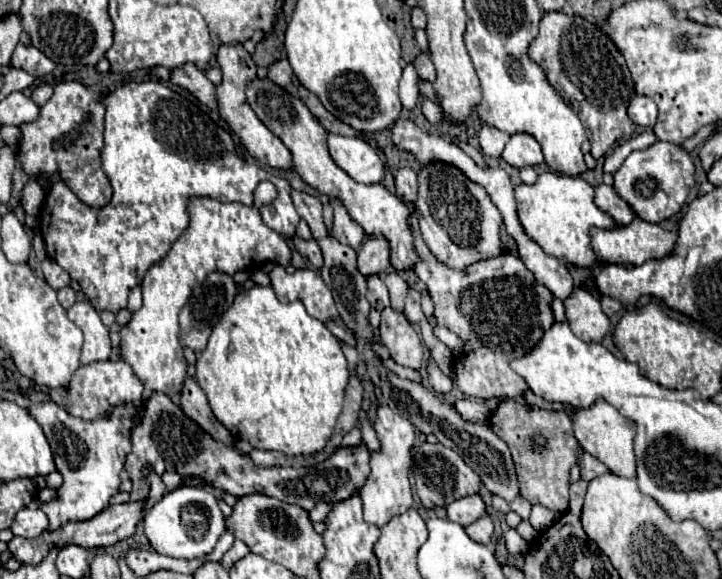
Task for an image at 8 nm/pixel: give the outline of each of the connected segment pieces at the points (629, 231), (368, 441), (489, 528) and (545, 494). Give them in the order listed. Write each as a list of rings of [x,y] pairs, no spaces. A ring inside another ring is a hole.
[[[633,218],[633,222],[629,226],[615,226],[615,228],[589,228],[589,236],[591,236],[591,248],[597,256],[597,262],[603,264],[631,264],[631,266],[639,266],[649,258],[663,258],[667,252],[671,252],[677,234],[663,230],[659,224],[651,224],[645,222],[641,218]]]
[[[363,418],[360,420],[360,427],[362,433],[362,440],[369,449],[370,452],[376,452],[380,450],[380,442],[377,439],[376,432],[370,422]]]
[[[483,516],[483,520],[477,520],[475,524],[465,528],[467,536],[479,544],[489,544],[493,536],[493,520],[489,516]]]
[[[507,400],[493,412],[491,428],[501,440],[507,442],[513,454],[521,496],[531,504],[541,504],[553,512],[565,512],[569,504],[569,470],[575,464],[577,450],[571,418],[565,412],[543,408],[527,410],[523,404]]]

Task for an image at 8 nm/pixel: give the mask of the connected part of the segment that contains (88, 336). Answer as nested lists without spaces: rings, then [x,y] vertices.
[[[89,300],[75,302],[67,310],[69,318],[81,328],[85,342],[81,350],[81,364],[93,364],[99,360],[107,360],[111,354],[111,340],[109,340],[109,330],[101,322],[97,310]]]

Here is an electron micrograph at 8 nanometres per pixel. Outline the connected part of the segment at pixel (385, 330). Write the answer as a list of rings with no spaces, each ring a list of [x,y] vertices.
[[[385,308],[381,312],[379,340],[397,364],[415,370],[423,366],[423,344],[417,330],[393,308]]]

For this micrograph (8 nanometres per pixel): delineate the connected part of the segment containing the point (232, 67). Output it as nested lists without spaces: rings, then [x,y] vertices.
[[[241,44],[235,46],[219,46],[215,52],[215,60],[221,68],[221,84],[215,86],[215,96],[217,96],[217,106],[219,106],[219,116],[231,126],[231,130],[241,138],[243,146],[247,152],[257,158],[261,164],[267,164],[271,168],[283,168],[289,170],[291,164],[291,152],[285,148],[285,144],[257,118],[257,114],[251,110],[245,98],[245,88],[247,84],[255,78],[255,62],[247,54],[247,50]]]

